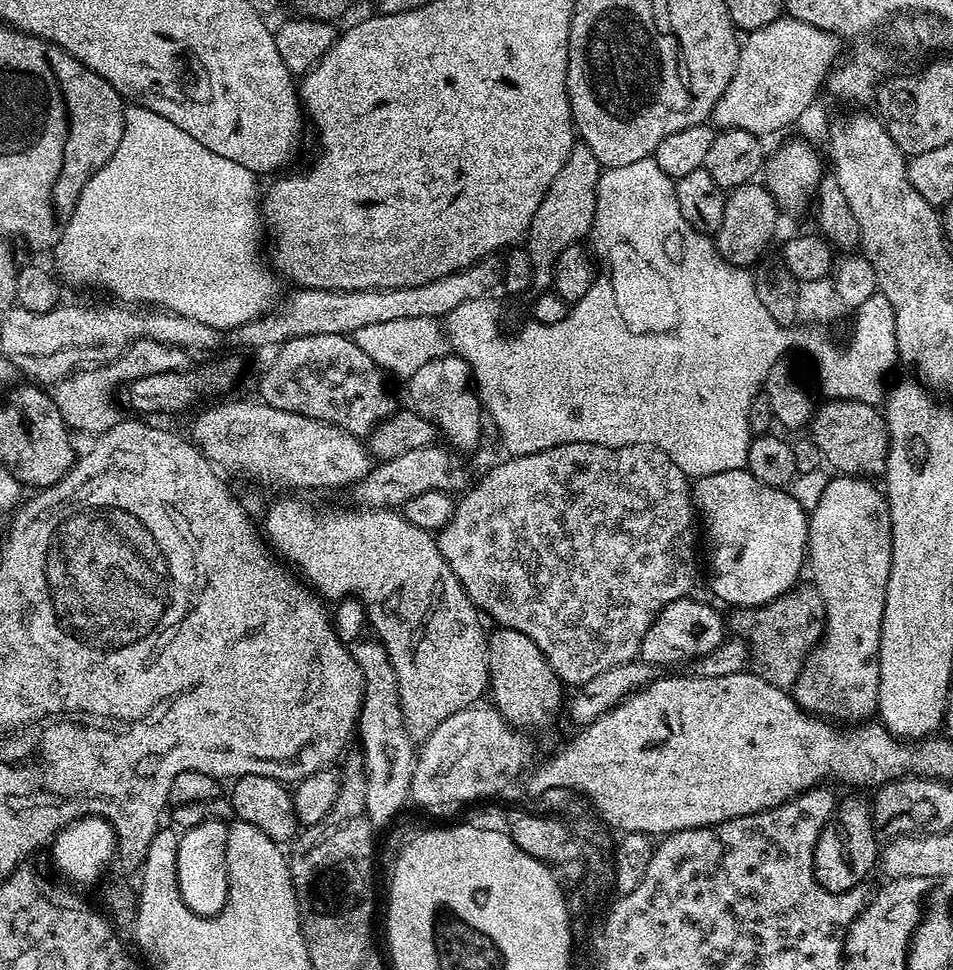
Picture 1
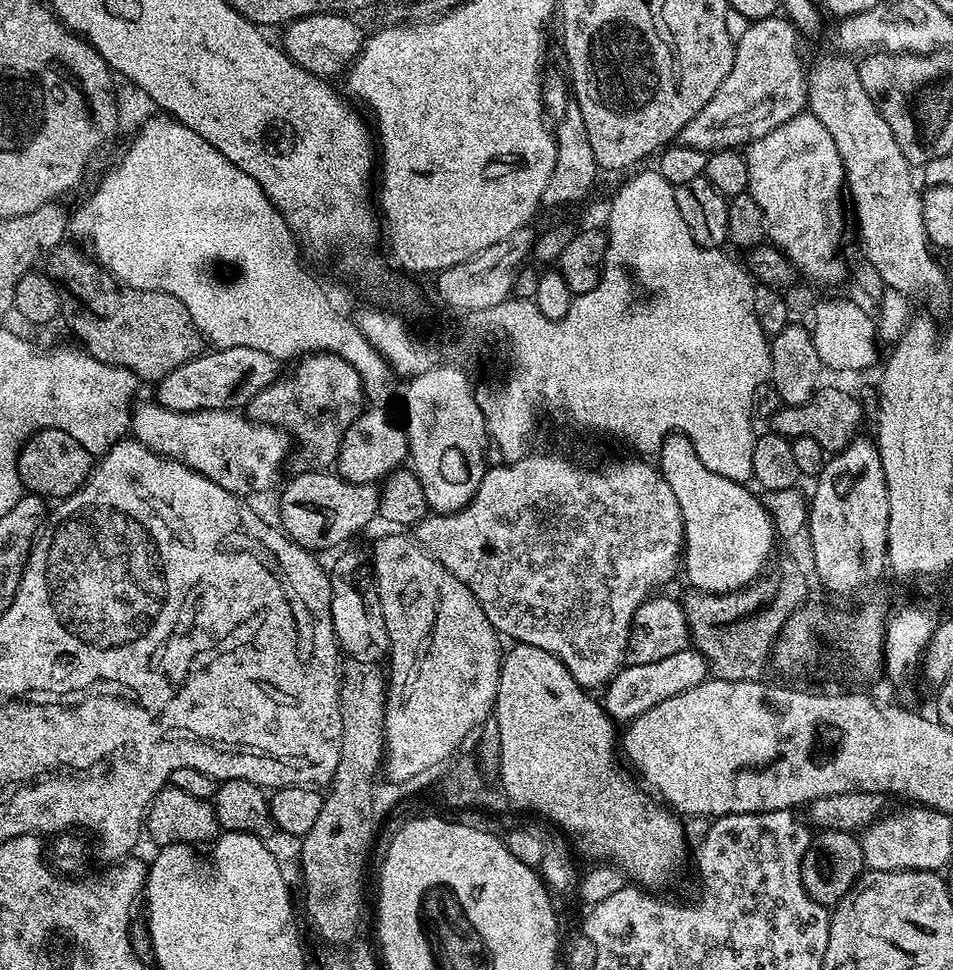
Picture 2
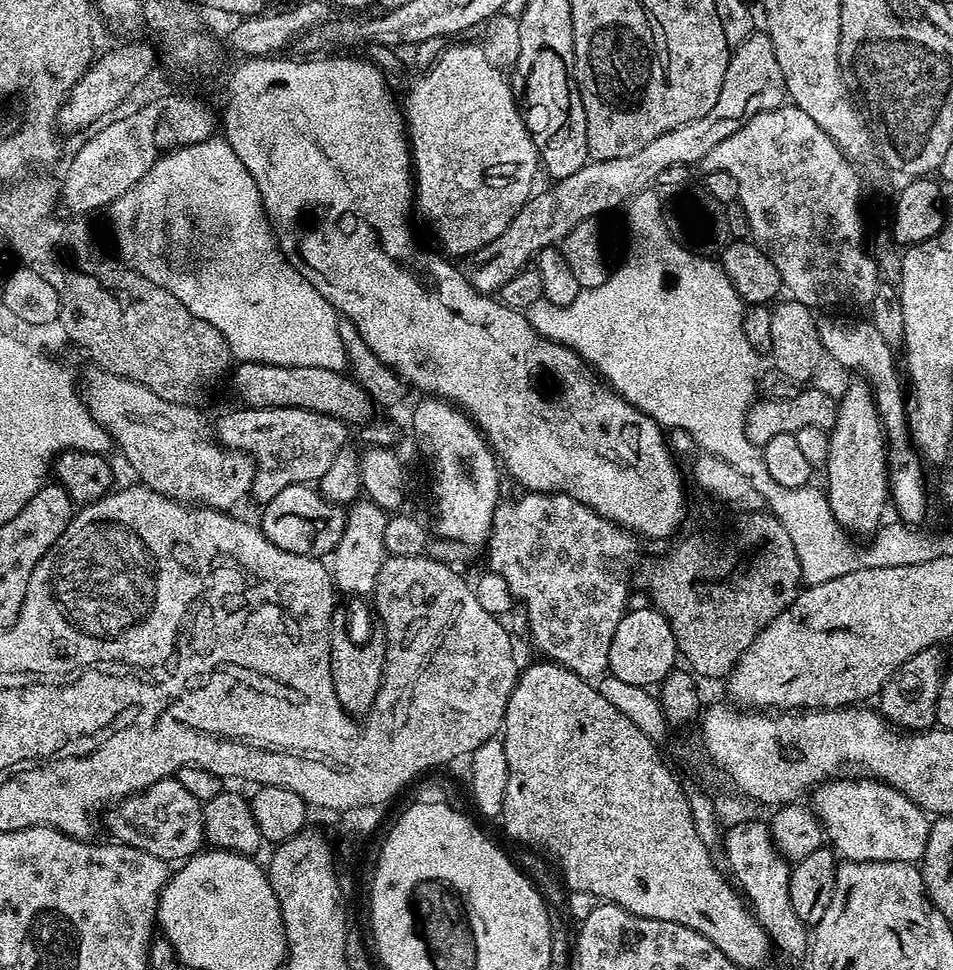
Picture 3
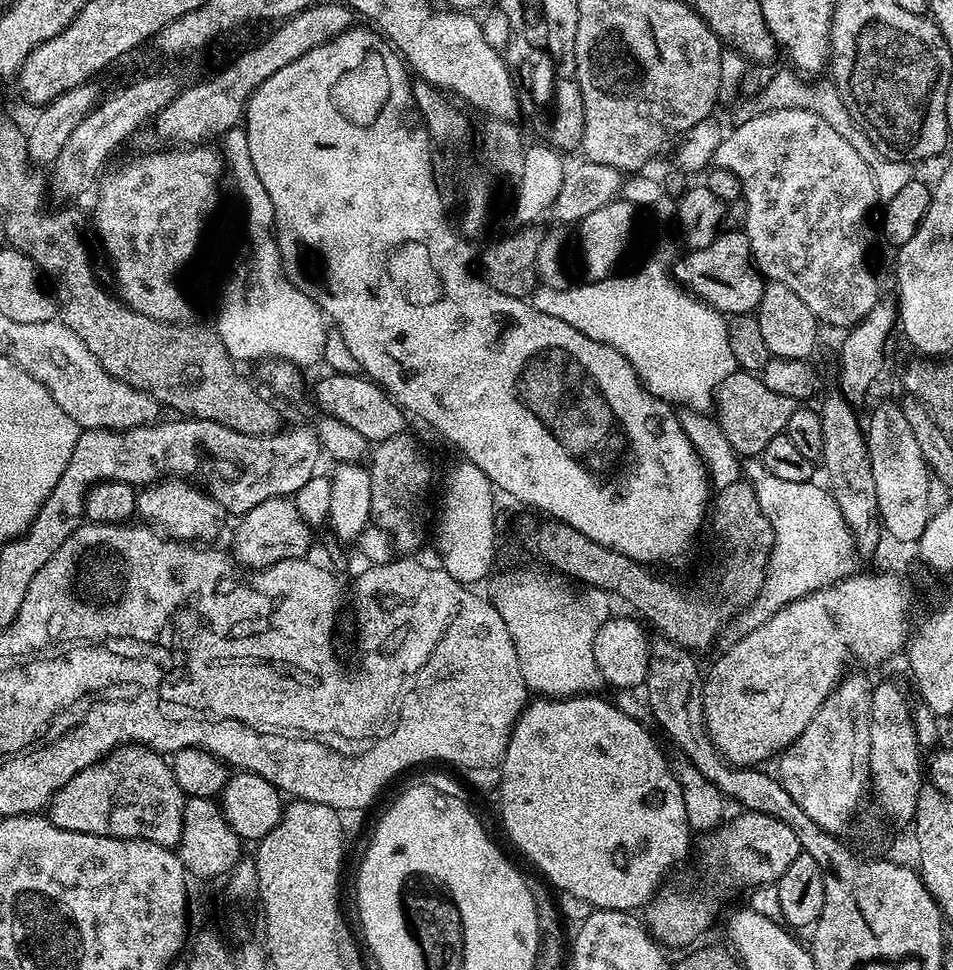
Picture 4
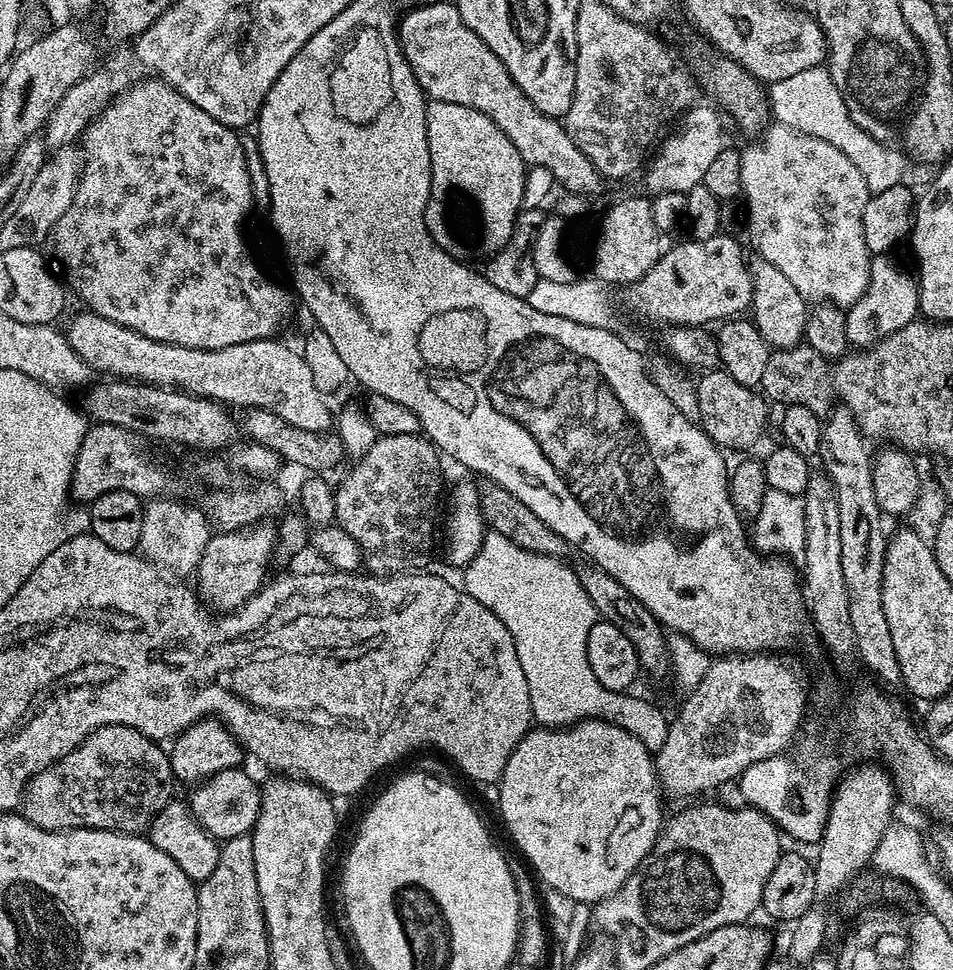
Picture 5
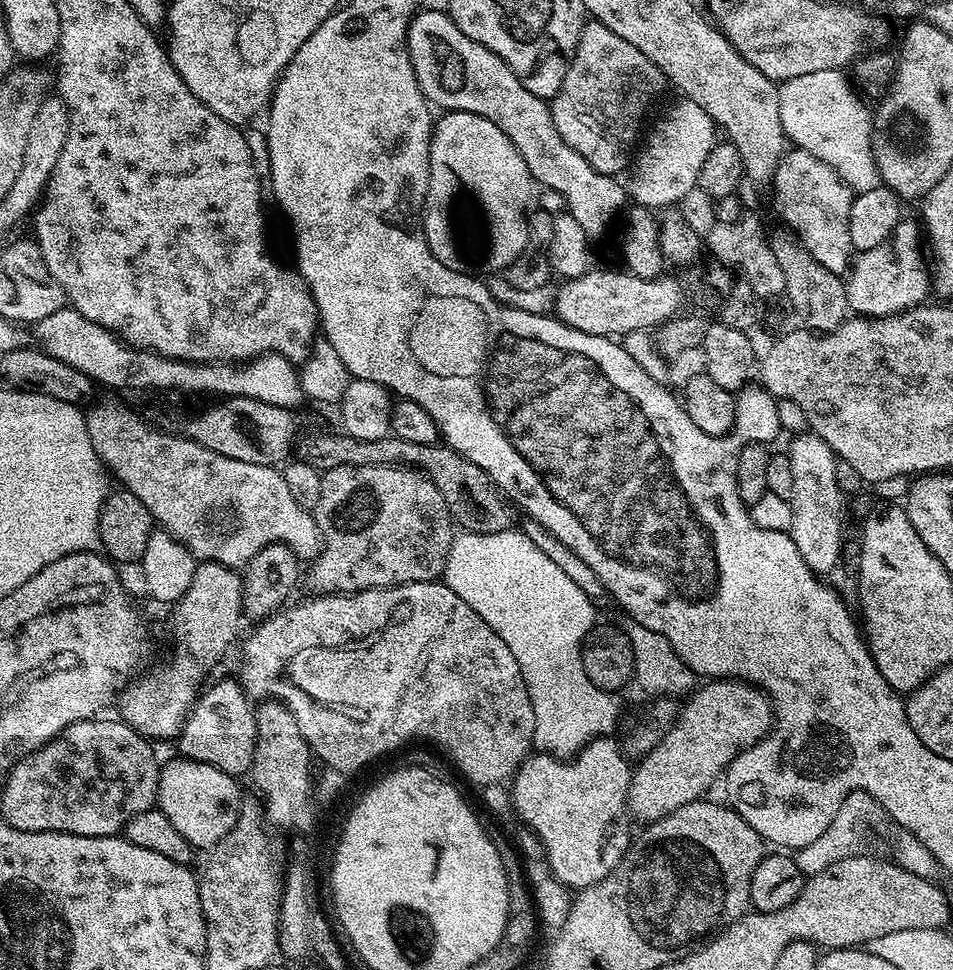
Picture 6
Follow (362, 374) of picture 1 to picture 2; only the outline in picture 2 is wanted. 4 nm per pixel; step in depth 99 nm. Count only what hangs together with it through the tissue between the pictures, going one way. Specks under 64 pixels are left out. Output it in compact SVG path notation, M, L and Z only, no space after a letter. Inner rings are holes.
M314 352L297 359L292 368L249 401L246 415L257 424L283 428L300 443L300 452L312 466L328 466L340 452L340 443L366 407L362 378L346 358L333 352Z

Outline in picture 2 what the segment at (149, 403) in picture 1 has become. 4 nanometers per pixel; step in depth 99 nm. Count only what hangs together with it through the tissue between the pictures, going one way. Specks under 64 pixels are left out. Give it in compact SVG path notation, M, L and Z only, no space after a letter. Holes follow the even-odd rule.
M254 347L216 348L211 351L208 354L201 353L155 381L155 403L175 412L200 412L202 409L238 410L247 407L249 401L279 379L282 372L281 361Z

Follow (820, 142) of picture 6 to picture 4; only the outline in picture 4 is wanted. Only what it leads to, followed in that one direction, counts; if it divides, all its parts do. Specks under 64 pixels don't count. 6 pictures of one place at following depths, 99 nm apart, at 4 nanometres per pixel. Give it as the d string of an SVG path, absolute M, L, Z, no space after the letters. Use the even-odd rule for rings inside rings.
M787 71L788 72L776 73L767 82L761 92L752 100L746 101L745 98L739 99L729 111L729 113L731 113L731 122L729 123L733 127L736 127L749 122L751 117L757 116L760 113L784 109L808 109L812 113L816 113L819 117L822 117L838 134L842 135L842 138L846 139L846 142L850 142L850 146L853 147L853 149L861 155L862 160L870 166L872 172L875 174L876 194L879 201L886 202L890 198L894 198L895 194L898 194L898 191L908 185L912 179L915 179L916 170L913 165L894 162L878 154L877 148L862 134L862 130L857 127L849 117L844 103L841 101L840 96L831 83L825 82L825 84L816 84L820 82L811 82L800 77L793 71Z

